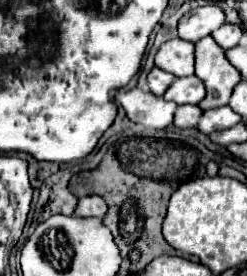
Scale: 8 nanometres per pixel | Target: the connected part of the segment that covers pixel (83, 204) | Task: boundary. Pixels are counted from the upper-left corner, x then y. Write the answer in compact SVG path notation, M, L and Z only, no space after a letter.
M85 196L85 198L79 198L75 216L103 218L105 214L107 214L107 204L105 204L105 200L101 196Z

